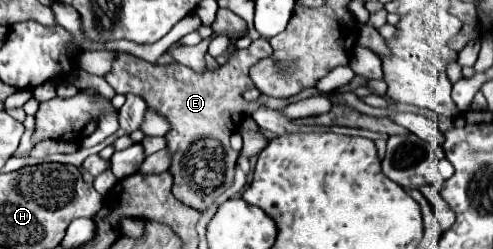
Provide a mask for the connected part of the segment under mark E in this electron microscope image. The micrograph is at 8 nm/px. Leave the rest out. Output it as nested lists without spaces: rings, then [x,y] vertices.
[[[255,41],[247,49],[237,49],[231,55],[231,59],[217,71],[205,71],[205,73],[195,73],[193,69],[187,69],[179,63],[153,65],[139,57],[121,53],[113,61],[113,69],[105,75],[105,81],[111,83],[117,93],[123,95],[135,93],[143,97],[151,111],[163,115],[169,121],[171,129],[165,135],[165,139],[167,139],[167,149],[173,155],[173,165],[169,169],[175,177],[173,195],[185,205],[203,211],[215,201],[219,193],[231,187],[233,169],[239,153],[231,149],[229,137],[231,131],[237,131],[243,117],[251,115],[251,111],[255,111],[259,105],[267,105],[269,109],[283,109],[301,99],[325,94],[313,87],[289,99],[261,97],[257,103],[245,101],[243,93],[253,87],[253,81],[249,79],[251,65],[269,57],[271,53],[273,51],[267,41]]]

